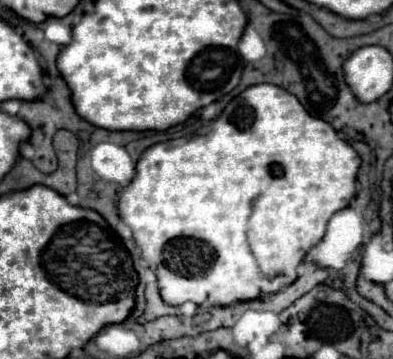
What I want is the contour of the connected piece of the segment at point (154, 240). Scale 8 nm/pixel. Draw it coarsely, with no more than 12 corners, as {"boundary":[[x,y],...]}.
{"boundary":[[273,84],[117,210],[165,304],[293,282],[359,154]]}

